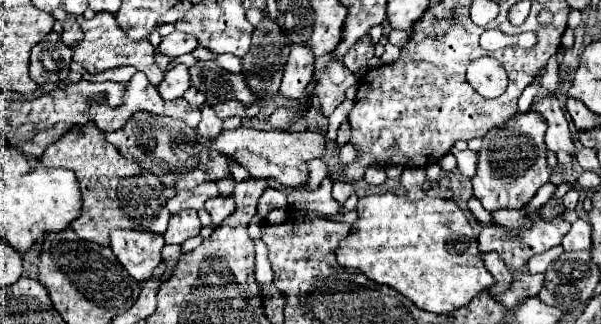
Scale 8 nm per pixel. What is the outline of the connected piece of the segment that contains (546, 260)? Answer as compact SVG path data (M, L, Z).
M555 246L555 248L547 250L545 254L533 256L533 258L527 262L529 272L531 272L531 274L535 274L535 272L545 272L545 268L547 268L555 258L559 258L559 254L561 254L561 252L563 252L563 248L561 248L561 246Z

